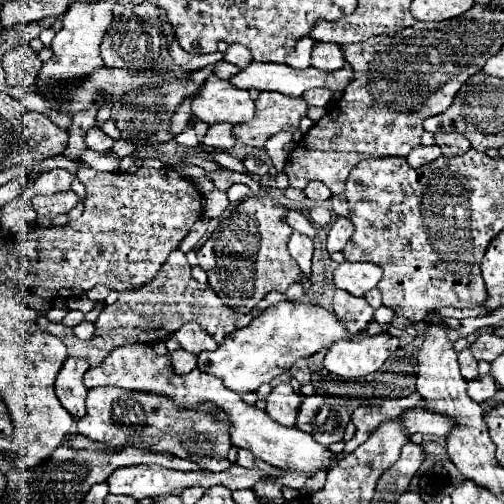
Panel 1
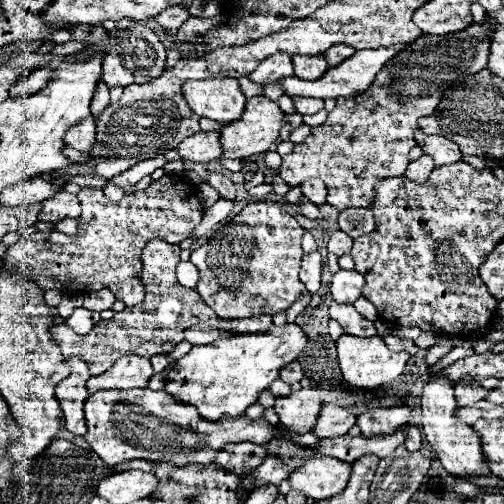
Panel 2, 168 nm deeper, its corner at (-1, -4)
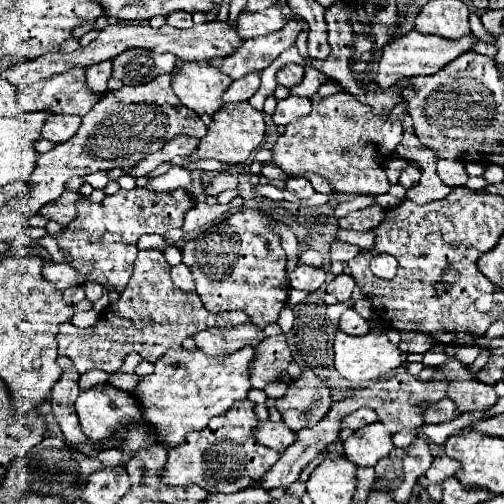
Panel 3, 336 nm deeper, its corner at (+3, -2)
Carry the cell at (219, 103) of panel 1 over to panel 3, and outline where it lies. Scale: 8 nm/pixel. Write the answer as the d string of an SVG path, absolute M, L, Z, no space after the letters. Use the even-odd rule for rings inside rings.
M182 61L176 65L178 73L172 79L172 91L192 111L198 115L214 115L222 109L222 95L232 83L232 79L220 73L214 67L208 67L208 61Z

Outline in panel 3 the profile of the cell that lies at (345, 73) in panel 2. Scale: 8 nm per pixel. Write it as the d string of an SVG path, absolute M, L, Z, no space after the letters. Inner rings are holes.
M410 31L404 35L404 39L396 39L392 43L386 43L382 49L382 57L378 63L378 73L376 73L376 83L382 89L388 89L392 83L396 83L402 77L412 77L412 75L434 75L438 69L442 69L446 63L462 55L464 51L470 51L474 43L474 37L468 35L464 39L440 39L438 35L424 35L418 31Z

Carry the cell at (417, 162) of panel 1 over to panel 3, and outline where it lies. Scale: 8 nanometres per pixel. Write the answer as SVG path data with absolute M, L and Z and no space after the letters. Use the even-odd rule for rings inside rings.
M408 163L406 167L404 167L404 171L402 171L402 175L400 175L400 185L402 187L406 187L406 189L410 189L410 187L414 187L414 185L418 185L418 181L420 181L420 169L414 165L414 163Z

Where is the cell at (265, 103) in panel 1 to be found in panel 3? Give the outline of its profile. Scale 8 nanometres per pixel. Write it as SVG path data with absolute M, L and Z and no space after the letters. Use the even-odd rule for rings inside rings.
M248 101L228 103L224 111L218 111L212 117L212 125L204 139L200 139L200 151L192 155L192 159L216 159L222 163L244 163L252 151L256 151L264 141L264 113L254 109Z

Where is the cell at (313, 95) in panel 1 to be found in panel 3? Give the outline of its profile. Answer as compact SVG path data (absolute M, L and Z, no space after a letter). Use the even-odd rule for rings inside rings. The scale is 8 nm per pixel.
M288 95L286 99L278 101L278 107L276 107L276 113L274 113L272 121L276 125L288 125L292 121L298 121L298 119L306 117L310 113L310 109L312 109L310 99Z

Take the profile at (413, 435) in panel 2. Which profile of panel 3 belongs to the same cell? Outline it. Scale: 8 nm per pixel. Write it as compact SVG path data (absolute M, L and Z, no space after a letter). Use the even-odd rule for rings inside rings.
M398 431L398 433L394 433L394 447L400 447L400 449L406 449L406 447L410 447L412 443L414 443L414 439L416 439L418 435L416 435L416 431Z

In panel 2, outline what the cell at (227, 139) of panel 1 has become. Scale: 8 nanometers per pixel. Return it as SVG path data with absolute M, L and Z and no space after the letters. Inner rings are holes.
M216 131L212 133L196 133L192 137L186 137L186 141L182 141L178 147L178 153L182 159L186 161L214 161L218 157L222 157L222 147L220 147L220 137Z

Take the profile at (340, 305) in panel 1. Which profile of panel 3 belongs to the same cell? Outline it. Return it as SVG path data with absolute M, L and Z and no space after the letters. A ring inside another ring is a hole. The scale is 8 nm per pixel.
M348 307L342 317L340 317L340 331L348 333L348 335L364 335L370 331L370 325L366 319L362 319L352 307Z

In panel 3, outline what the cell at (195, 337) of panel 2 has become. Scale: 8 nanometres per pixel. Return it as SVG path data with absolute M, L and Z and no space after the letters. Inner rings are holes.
M244 323L235 327L212 327L206 331L198 331L192 335L192 339L204 353L222 355L248 345L256 347L264 339L264 333L254 323Z

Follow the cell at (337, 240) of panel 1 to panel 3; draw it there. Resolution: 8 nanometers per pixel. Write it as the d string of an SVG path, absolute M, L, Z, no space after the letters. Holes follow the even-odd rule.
M336 239L330 243L330 261L350 261L358 251L360 251L360 247L342 243Z

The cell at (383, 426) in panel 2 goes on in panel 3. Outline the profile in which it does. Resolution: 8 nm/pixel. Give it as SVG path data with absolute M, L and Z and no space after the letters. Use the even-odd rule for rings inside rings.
M378 421L356 429L354 435L344 441L344 455L358 467L372 467L382 455L388 455L392 447L392 435L386 431L384 423Z

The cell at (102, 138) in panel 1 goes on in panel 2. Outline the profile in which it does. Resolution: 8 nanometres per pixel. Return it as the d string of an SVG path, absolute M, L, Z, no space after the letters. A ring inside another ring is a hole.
M84 117L84 121L76 125L76 129L68 129L68 133L64 135L64 143L78 151L86 151L86 149L92 149L94 135L96 135L94 117Z

